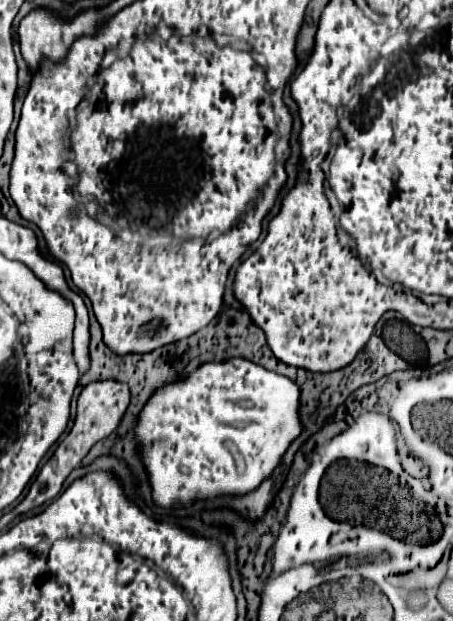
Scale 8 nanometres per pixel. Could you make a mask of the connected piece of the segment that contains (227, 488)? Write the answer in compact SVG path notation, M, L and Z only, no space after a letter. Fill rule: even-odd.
M245 358L207 362L187 378L159 386L143 406L133 430L139 458L147 468L153 502L161 508L187 508L197 500L241 496L259 488L263 480L271 478L289 444L303 430L299 396L301 392L295 382Z

